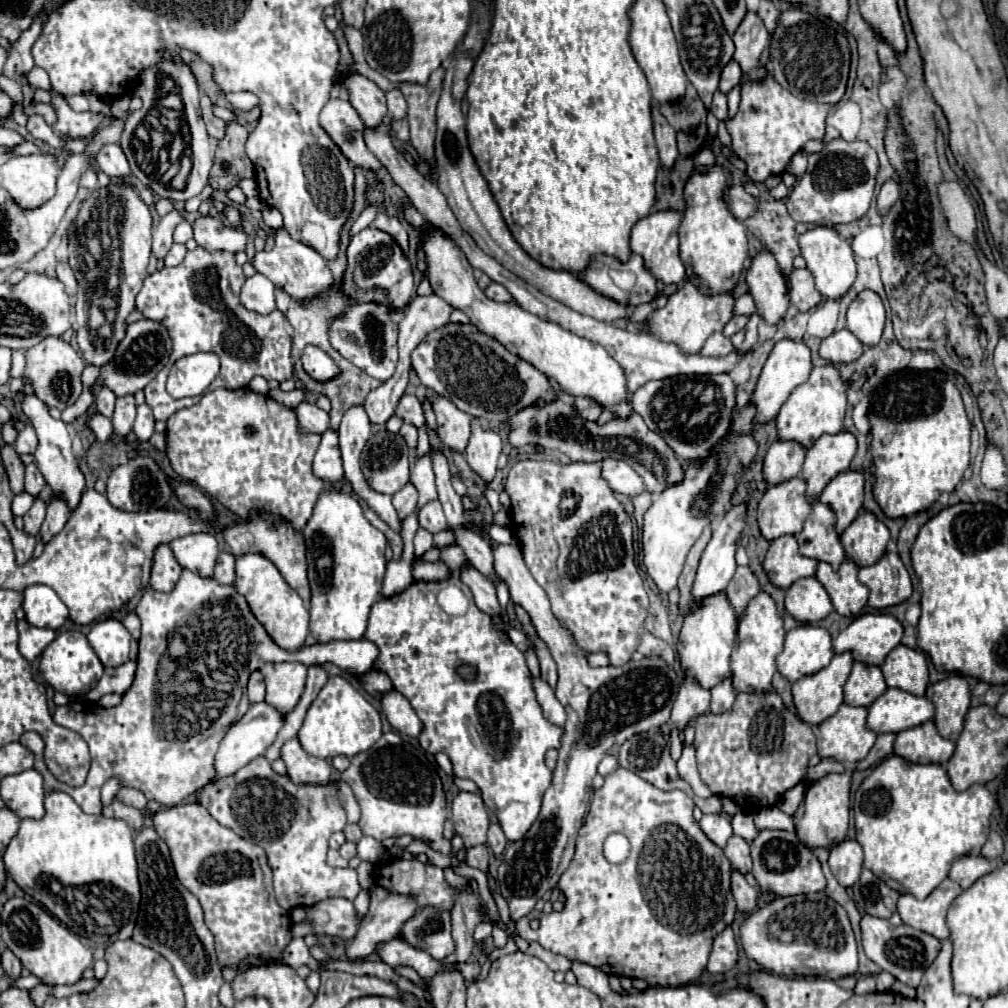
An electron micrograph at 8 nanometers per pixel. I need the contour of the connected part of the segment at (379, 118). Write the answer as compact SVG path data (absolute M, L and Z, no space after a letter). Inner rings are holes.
M351 72L345 78L345 84L349 88L349 102L359 112L365 126L371 130L379 128L387 114L385 92L375 82L367 80L365 76L361 76L357 72Z

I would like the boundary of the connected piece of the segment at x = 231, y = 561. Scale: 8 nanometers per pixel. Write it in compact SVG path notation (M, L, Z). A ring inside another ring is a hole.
M221 550L215 564L215 580L221 584L235 582L235 556L229 550Z

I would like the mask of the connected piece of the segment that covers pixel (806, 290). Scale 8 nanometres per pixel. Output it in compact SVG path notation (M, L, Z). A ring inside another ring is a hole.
M807 268L791 272L791 276L789 276L789 296L791 296L791 302L799 308L799 312L807 312L807 310L815 308L819 302L823 302L823 296L815 288L813 276Z

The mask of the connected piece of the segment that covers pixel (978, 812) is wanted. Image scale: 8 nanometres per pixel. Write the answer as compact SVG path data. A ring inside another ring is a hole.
M891 754L871 770L853 798L857 842L863 846L865 866L871 872L877 872L877 876L881 876L881 880L899 894L913 894L923 900L947 878L951 864L959 856L979 856L989 834L993 808L995 798L983 784L975 784L975 790L969 788L965 792L957 792L941 764L913 764Z

